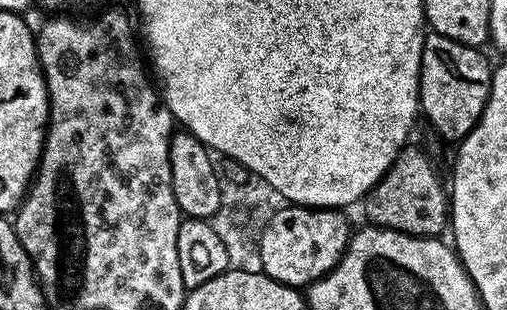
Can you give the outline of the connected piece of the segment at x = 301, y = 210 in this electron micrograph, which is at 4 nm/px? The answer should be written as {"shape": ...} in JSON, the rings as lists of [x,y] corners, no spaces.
{"shape":[[[291,205],[267,216],[268,224],[258,240],[258,254],[263,272],[274,281],[297,289],[321,279],[342,257],[350,238],[350,226],[343,210],[317,209]]]}

